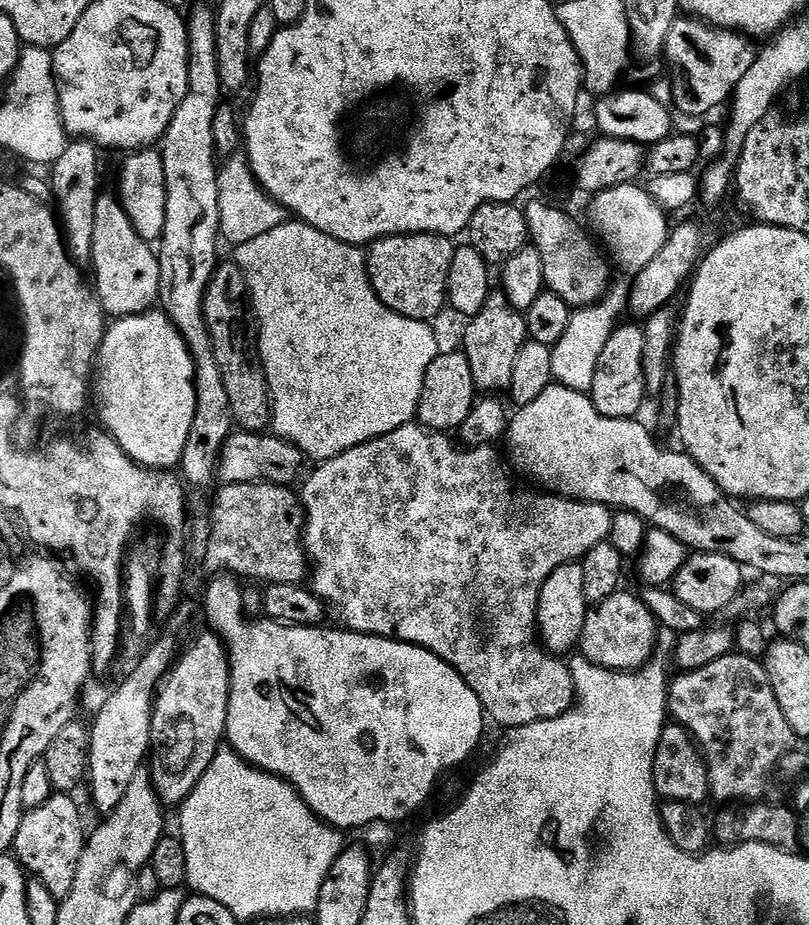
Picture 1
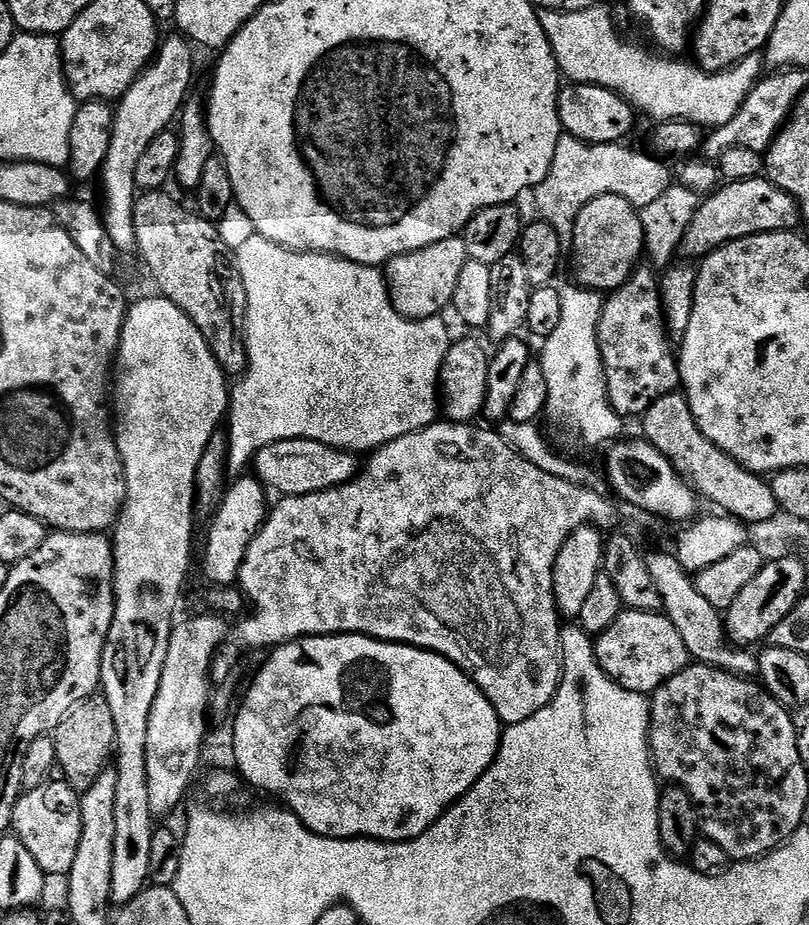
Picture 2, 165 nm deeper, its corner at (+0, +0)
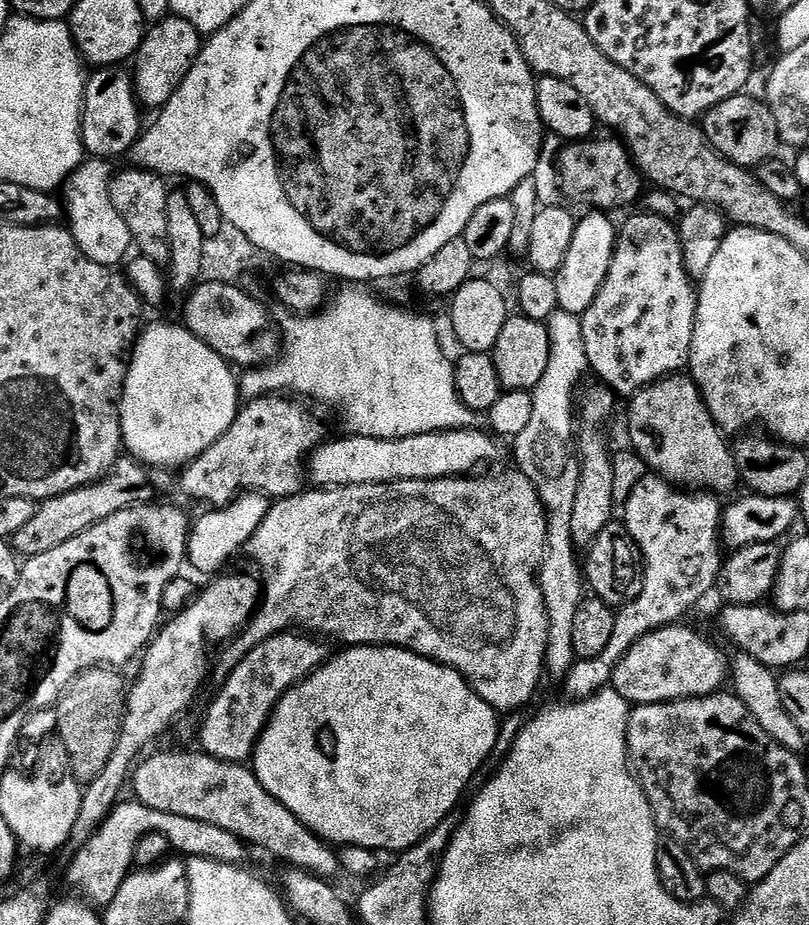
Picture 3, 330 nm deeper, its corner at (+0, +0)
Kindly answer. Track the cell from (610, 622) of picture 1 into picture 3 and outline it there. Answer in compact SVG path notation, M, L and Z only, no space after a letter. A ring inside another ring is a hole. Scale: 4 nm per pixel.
M679 623L658 628L638 638L634 646L618 662L612 675L611 688L629 705L661 704L671 700L688 700L710 696L721 691L730 676L730 664L704 636Z

